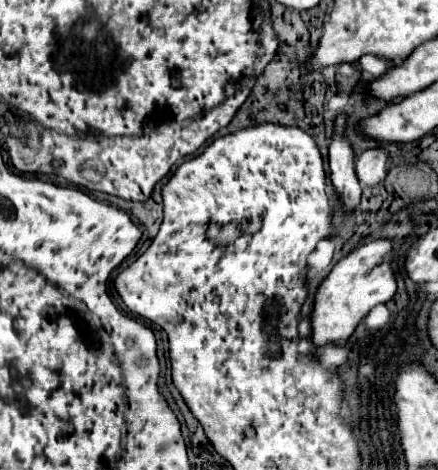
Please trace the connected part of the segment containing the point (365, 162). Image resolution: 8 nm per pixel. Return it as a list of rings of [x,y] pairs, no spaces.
[[[367,148],[357,160],[357,176],[365,184],[377,184],[387,176],[389,166],[391,158],[387,148]]]

